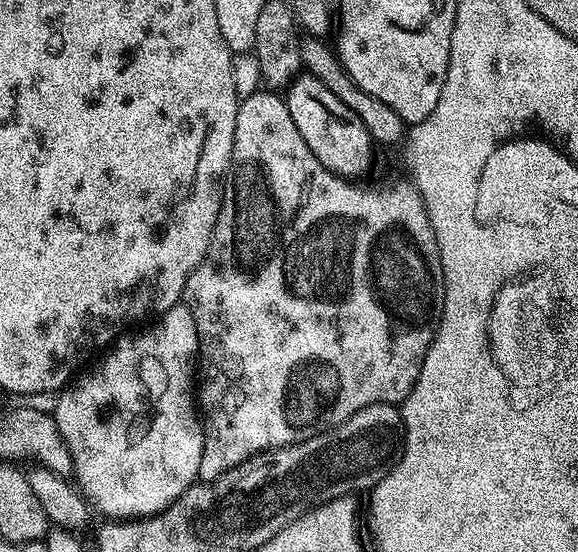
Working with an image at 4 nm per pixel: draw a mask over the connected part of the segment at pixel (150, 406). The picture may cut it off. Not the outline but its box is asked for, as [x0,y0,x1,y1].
[53,304,203,519]

